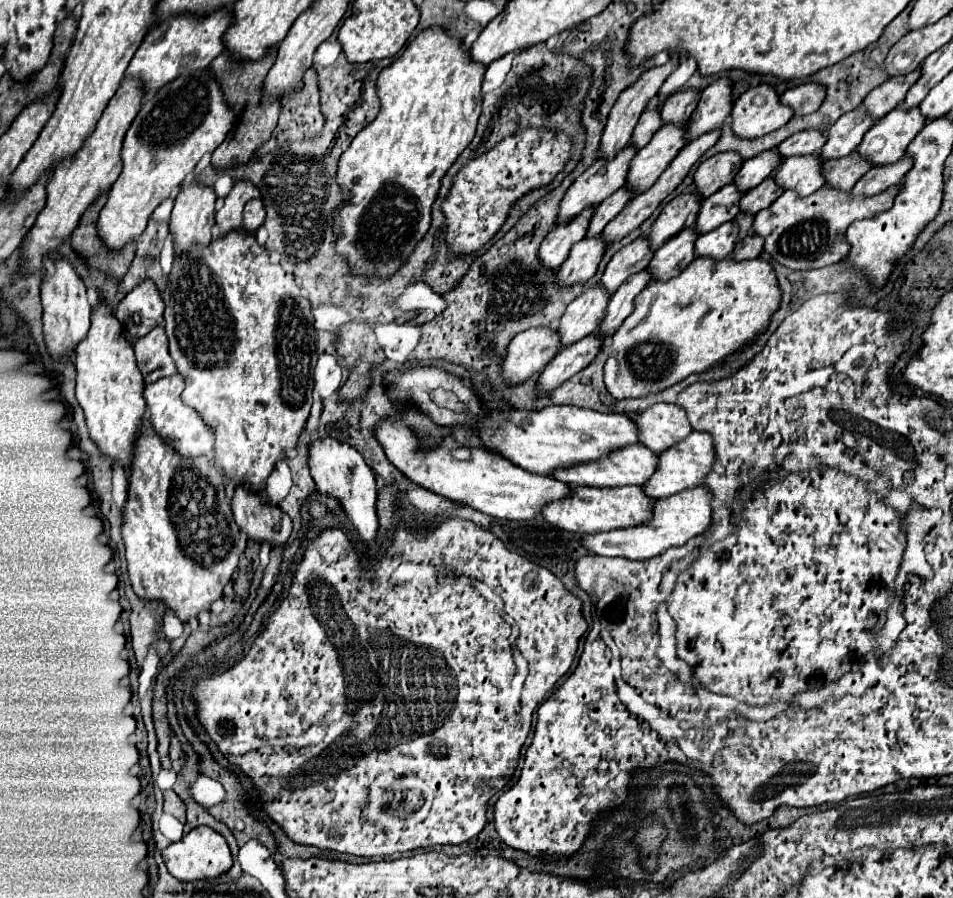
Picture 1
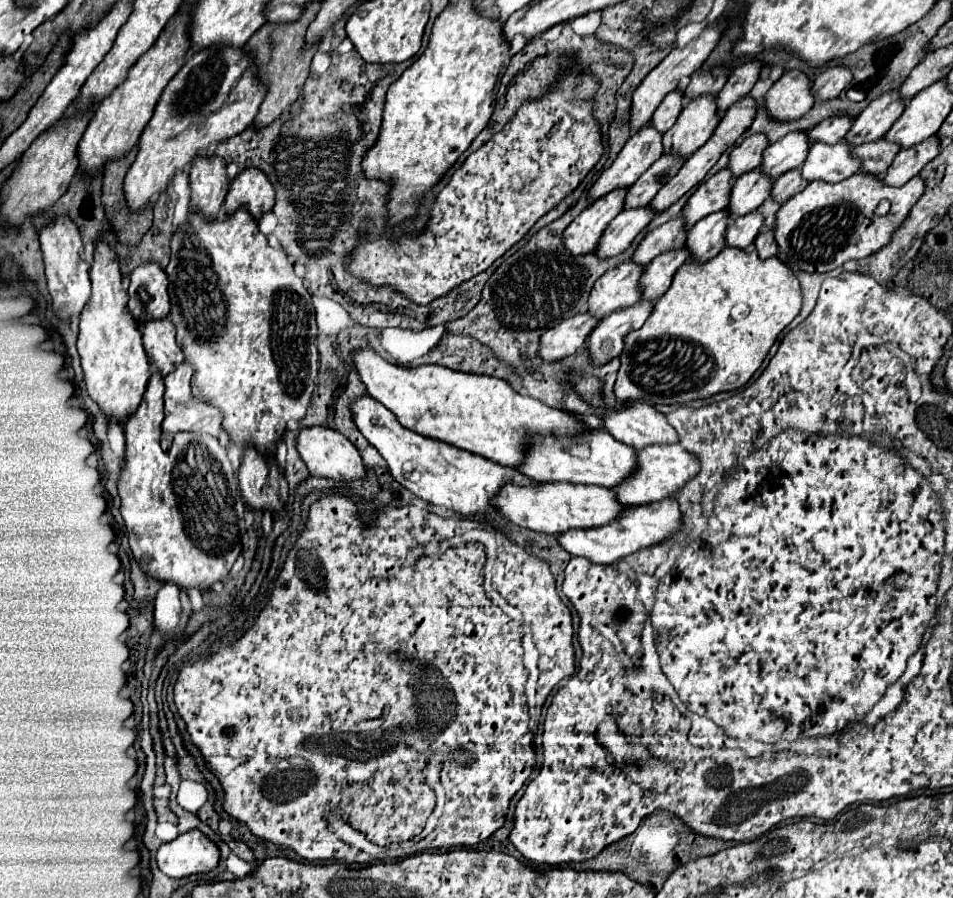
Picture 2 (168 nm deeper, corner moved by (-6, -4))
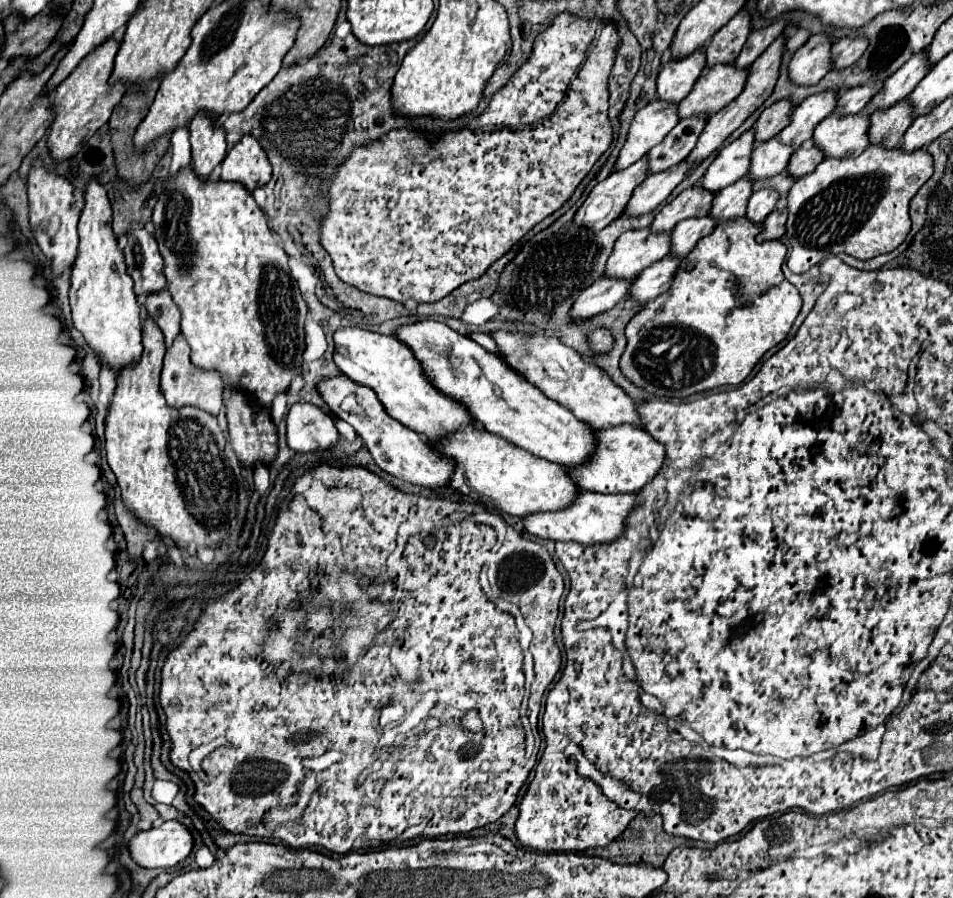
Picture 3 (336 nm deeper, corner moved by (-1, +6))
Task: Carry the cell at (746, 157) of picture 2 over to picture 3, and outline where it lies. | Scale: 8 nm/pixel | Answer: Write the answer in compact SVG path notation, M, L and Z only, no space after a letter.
M785 99L785 101L777 101L771 107L767 107L755 127L753 127L753 135L755 135L755 143L765 143L773 137L777 137L777 133L789 123L789 115L793 111L793 105Z

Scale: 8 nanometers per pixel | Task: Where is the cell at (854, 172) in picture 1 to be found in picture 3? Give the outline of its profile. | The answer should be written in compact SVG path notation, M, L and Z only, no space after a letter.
M899 101L887 111L873 113L869 125L869 143L881 145L885 149L895 149L911 121L911 107L905 101Z

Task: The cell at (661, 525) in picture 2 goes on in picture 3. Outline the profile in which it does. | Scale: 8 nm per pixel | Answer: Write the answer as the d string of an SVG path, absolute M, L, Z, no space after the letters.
M581 493L579 499L555 513L533 513L525 517L525 531L531 535L537 535L541 539L553 539L553 541L575 541L585 547L591 545L603 545L603 543L613 543L619 537L625 535L625 521L629 513L637 507L637 495L627 493L627 495L603 495L603 493Z

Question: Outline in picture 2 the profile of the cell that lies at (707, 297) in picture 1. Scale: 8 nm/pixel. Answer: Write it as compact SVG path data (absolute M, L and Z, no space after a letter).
M726 247L724 251L720 251L716 257L712 257L710 261L706 263L696 263L696 261L686 261L678 273L674 275L672 279L672 285L670 289L666 291L666 295L662 295L662 299L656 301L654 305L654 311L650 315L650 319L646 319L646 323L638 329L638 331L632 331L628 337L626 337L626 345L624 345L624 351L620 355L620 371L618 371L618 379L616 379L616 385L614 385L614 393L616 393L616 399L626 403L626 401L636 401L636 399L642 399L650 405L684 405L684 403L690 403L694 399L708 399L716 393L722 393L722 391L736 391L740 387L744 387L750 377L758 371L758 367L762 365L762 361L766 359L770 347L776 343L776 339L780 337L780 333L792 323L792 319L800 313L800 307L802 307L802 293L800 293L800 283L794 275L794 271L782 263L778 257L768 257L768 259L760 259L756 249L736 249L736 247Z

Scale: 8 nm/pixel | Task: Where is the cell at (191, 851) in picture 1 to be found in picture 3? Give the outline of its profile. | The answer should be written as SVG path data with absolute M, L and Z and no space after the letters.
M165 821L159 827L137 833L129 841L131 857L147 869L169 869L191 855L193 835L179 821Z

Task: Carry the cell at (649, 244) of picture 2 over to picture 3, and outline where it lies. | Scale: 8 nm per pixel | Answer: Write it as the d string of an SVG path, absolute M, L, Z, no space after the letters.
M699 185L685 189L681 195L677 195L671 203L667 203L653 219L649 229L653 233L669 233L673 225L677 225L683 219L693 217L705 217L711 209L713 193L701 189Z

